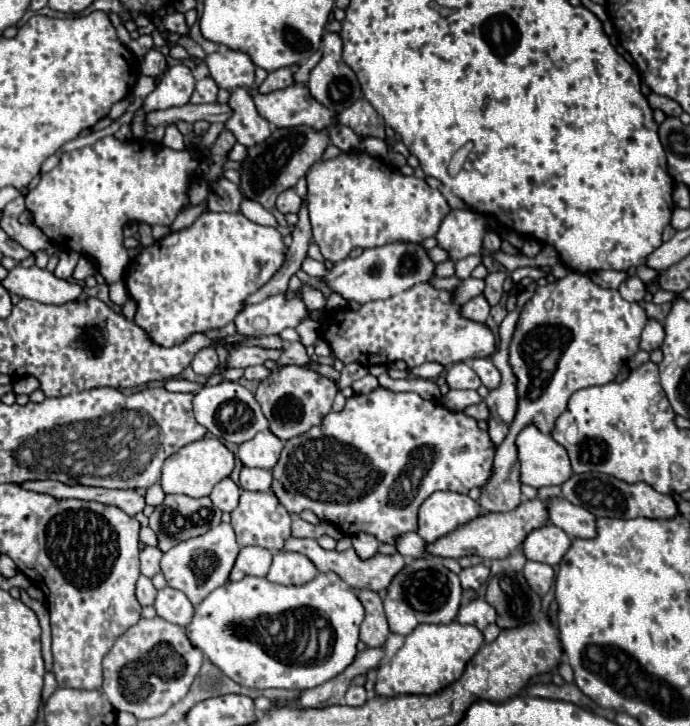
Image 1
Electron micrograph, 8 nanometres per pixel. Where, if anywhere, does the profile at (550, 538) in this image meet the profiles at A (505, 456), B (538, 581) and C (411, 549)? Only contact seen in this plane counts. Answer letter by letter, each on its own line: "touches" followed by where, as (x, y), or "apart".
A: apart
B: touches (541, 562)
C: apart

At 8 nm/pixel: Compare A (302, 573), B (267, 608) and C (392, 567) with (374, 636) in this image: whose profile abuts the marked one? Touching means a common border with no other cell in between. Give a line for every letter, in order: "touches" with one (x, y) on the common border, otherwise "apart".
A: apart
B: touches (364, 613)
C: touches (367, 589)

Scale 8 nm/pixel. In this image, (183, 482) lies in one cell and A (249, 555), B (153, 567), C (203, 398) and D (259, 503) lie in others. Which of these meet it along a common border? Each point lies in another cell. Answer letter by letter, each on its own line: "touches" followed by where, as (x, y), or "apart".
A: apart
B: apart
C: touches (216, 437)
D: apart

